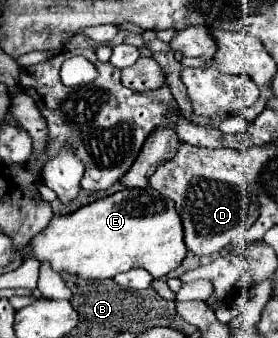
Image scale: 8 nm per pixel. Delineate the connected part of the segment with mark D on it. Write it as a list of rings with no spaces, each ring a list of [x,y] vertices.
[[[182,144],[178,154],[152,174],[150,188],[174,200],[176,212],[182,218],[188,252],[196,256],[208,256],[234,242],[256,222],[258,198],[254,190],[250,190],[250,178],[254,178],[254,172],[248,150],[208,150]]]

